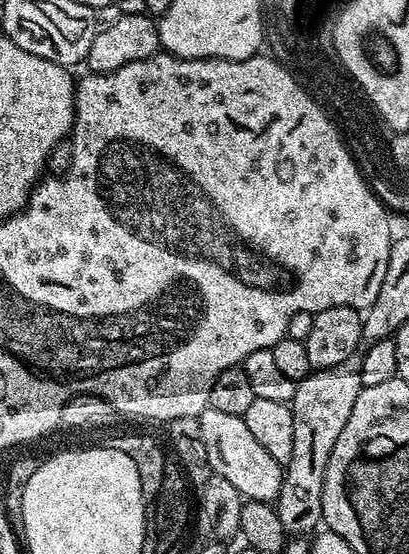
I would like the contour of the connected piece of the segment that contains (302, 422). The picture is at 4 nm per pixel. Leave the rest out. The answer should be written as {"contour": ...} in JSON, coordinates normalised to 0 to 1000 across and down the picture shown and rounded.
{"contour":[[[885,635],[861,637],[819,662],[765,668],[726,690],[721,713],[707,729],[719,758],[719,812],[704,838],[694,841],[689,877],[672,906],[685,942],[704,964],[758,964],[787,942],[787,875],[797,863],[797,839],[883,711],[888,644]]]}

